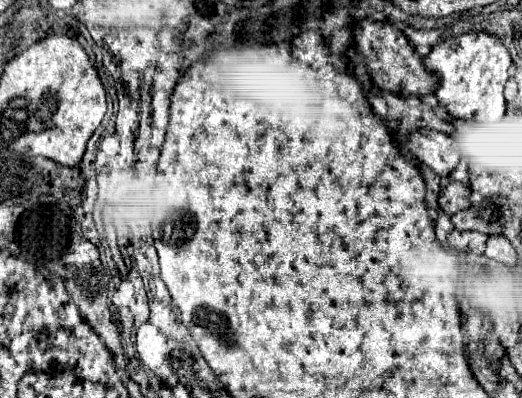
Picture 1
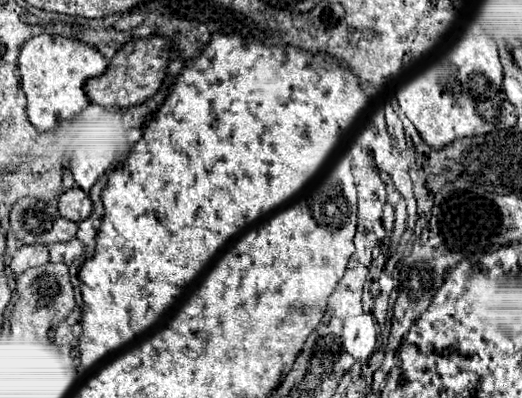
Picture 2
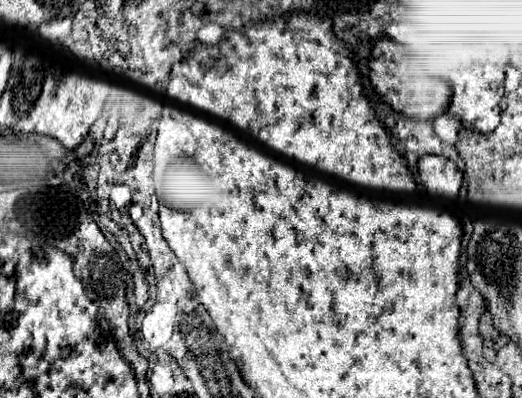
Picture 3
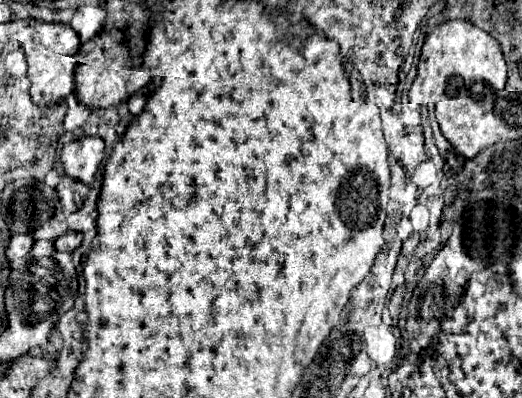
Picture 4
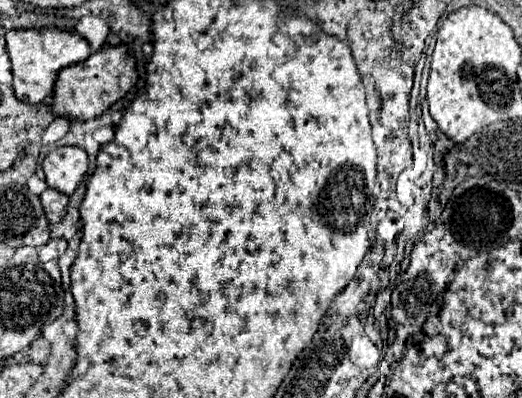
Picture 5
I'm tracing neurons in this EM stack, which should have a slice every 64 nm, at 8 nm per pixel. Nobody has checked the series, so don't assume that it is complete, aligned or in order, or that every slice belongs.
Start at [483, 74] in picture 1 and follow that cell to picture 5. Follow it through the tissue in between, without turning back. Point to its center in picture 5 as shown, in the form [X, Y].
[37, 55]

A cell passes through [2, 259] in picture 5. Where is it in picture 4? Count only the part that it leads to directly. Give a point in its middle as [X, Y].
[19, 246]

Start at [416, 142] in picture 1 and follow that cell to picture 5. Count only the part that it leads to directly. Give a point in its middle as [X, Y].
[64, 169]

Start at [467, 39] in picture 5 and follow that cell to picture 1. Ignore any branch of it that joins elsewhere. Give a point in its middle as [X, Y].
[49, 102]

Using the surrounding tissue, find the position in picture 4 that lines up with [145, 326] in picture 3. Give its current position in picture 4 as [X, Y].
[394, 346]

